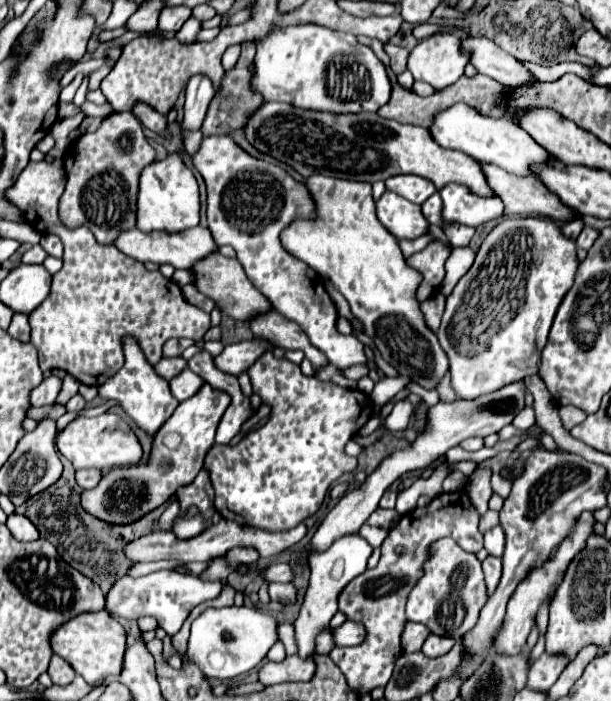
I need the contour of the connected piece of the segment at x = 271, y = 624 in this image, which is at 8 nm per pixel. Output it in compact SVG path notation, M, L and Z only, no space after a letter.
M233 605L223 609L207 609L195 619L191 627L187 653L189 659L193 659L207 677L233 679L257 667L277 641L279 641L279 633L277 633L275 617L261 613L253 607Z

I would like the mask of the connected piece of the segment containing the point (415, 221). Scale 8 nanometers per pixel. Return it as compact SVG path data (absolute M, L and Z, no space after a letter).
M385 191L375 201L377 219L395 239L415 239L427 233L427 221L421 207L409 203L405 197Z

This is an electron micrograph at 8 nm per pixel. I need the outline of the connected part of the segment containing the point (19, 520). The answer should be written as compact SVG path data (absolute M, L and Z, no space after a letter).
M17 513L9 515L7 527L11 535L19 541L35 541L39 537L39 531L33 527L33 523L25 515L17 515Z

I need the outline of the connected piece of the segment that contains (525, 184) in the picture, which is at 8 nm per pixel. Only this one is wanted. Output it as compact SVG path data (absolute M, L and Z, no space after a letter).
M481 163L481 171L485 175L485 181L489 183L491 191L503 201L505 205L505 215L543 215L555 221L567 221L571 219L571 209L565 207L561 203L561 199L557 199L557 195L553 195L549 189L545 189L545 185L535 179L535 177L519 177L513 175L497 165L489 165L489 163Z

